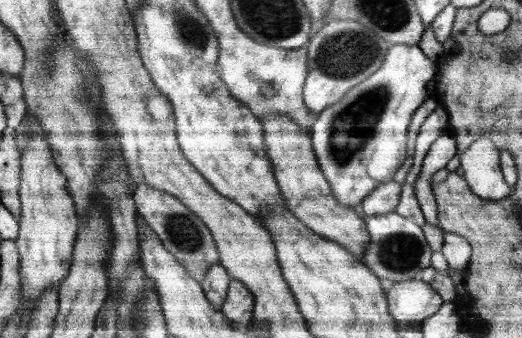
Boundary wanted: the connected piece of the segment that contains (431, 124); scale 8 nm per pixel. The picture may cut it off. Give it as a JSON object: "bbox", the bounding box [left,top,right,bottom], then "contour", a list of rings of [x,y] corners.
{"bbox":[406,107,449,185],"contour":[[[437,107],[422,123],[415,141],[415,153],[412,155],[413,164],[406,174],[406,185],[413,185],[426,157],[430,146],[438,137],[441,137],[448,128],[449,115],[444,107]]]}

